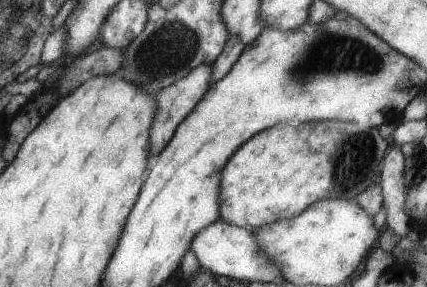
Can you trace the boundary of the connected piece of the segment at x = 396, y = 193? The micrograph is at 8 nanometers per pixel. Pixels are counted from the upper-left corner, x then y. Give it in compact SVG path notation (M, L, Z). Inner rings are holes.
M391 145L380 162L378 184L381 186L381 203L384 208L384 227L393 230L399 238L410 228L410 218L406 216L405 202L407 185L404 184L404 158L399 145Z

